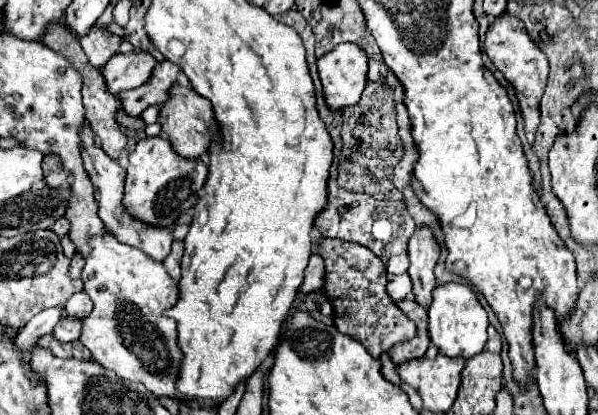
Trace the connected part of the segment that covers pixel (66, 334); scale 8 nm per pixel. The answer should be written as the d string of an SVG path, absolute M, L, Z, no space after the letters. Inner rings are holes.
M62 318L54 328L54 338L58 342L76 342L82 332L82 322L72 318Z

